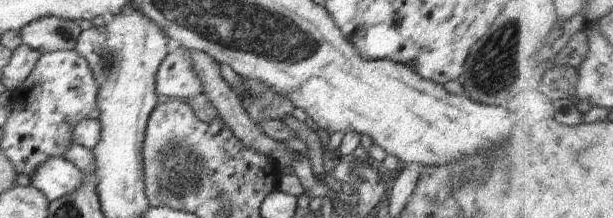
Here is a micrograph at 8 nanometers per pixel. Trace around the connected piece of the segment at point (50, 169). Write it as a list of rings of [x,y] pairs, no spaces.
[[[63,157],[46,159],[42,167],[38,167],[32,175],[31,185],[36,187],[49,202],[70,195],[78,187],[82,187],[84,173],[79,171],[70,161]]]

